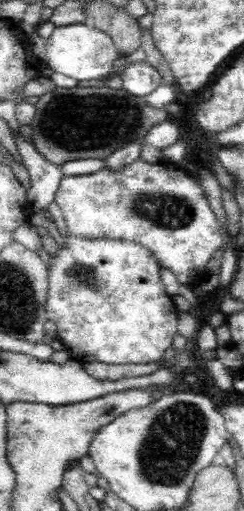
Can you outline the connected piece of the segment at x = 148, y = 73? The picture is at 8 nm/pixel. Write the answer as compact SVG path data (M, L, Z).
M146 60L129 63L119 73L123 81L123 88L136 97L150 95L157 87L162 85L161 73L154 69Z

